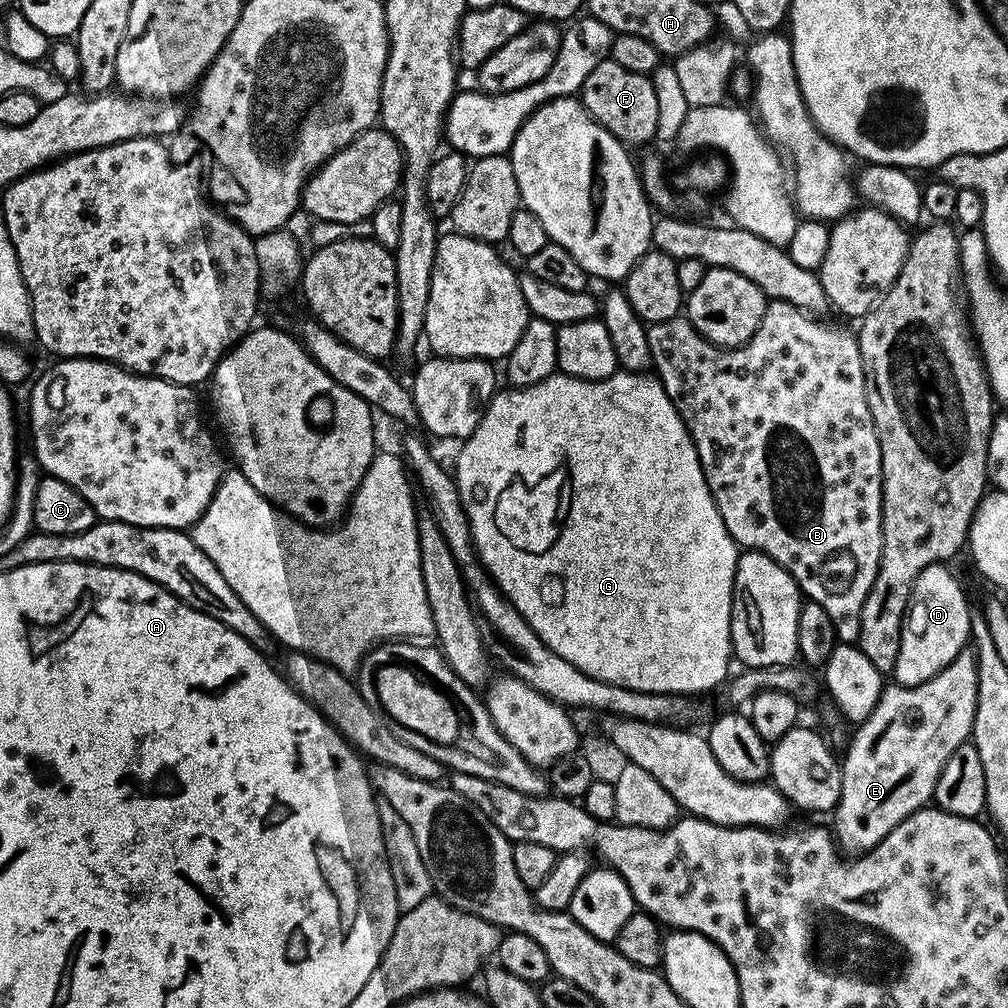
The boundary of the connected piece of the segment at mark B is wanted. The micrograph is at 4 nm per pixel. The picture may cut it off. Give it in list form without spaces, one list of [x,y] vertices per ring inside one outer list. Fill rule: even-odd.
[[[768,300],[758,331],[736,348],[711,344],[705,336],[698,334],[696,327],[683,315],[647,325],[648,341],[652,368],[668,397],[678,405],[680,416],[692,435],[704,477],[710,486],[710,494],[718,506],[718,514],[722,514],[722,522],[726,522],[726,530],[730,530],[741,549],[764,552],[774,558],[774,562],[781,564],[795,578],[801,593],[808,600],[818,602],[818,606],[822,606],[822,610],[832,616],[837,641],[856,644],[860,638],[862,602],[866,602],[866,594],[870,594],[870,586],[874,586],[874,574],[878,574],[878,562],[882,554],[882,450],[868,405],[859,339],[853,333],[851,336],[820,320],[823,319],[813,318],[785,300]]]

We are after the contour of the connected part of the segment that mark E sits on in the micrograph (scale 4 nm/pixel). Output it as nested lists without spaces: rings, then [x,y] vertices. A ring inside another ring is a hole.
[[[965,646],[950,666],[918,686],[885,685],[870,718],[857,725],[848,753],[842,756],[842,790],[834,809],[834,839],[845,857],[862,856],[878,846],[878,842],[898,826],[898,822],[925,807],[935,797],[942,766],[946,766],[950,754],[971,737],[976,704],[977,660],[975,650],[970,646]]]

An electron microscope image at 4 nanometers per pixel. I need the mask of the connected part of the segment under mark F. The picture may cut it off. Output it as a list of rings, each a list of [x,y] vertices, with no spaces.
[[[606,58],[594,66],[594,70],[590,70],[590,78],[586,78],[582,89],[582,103],[585,110],[621,144],[633,146],[656,140],[658,99],[652,81],[647,76],[634,74],[634,70],[626,70],[618,66],[618,62]]]

